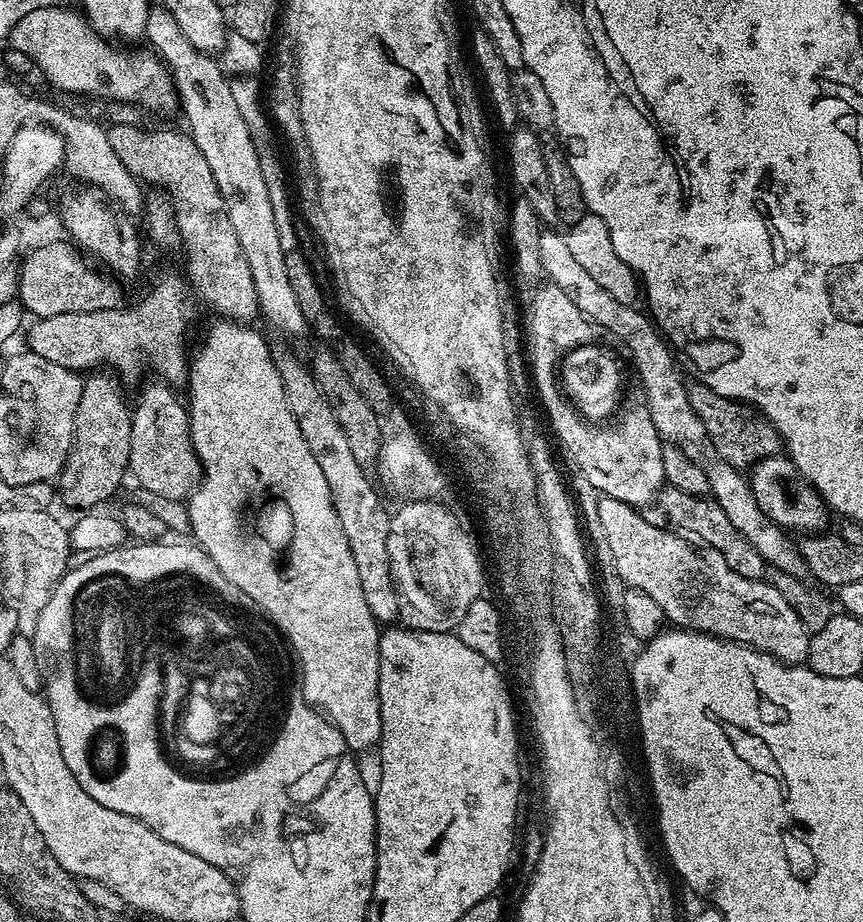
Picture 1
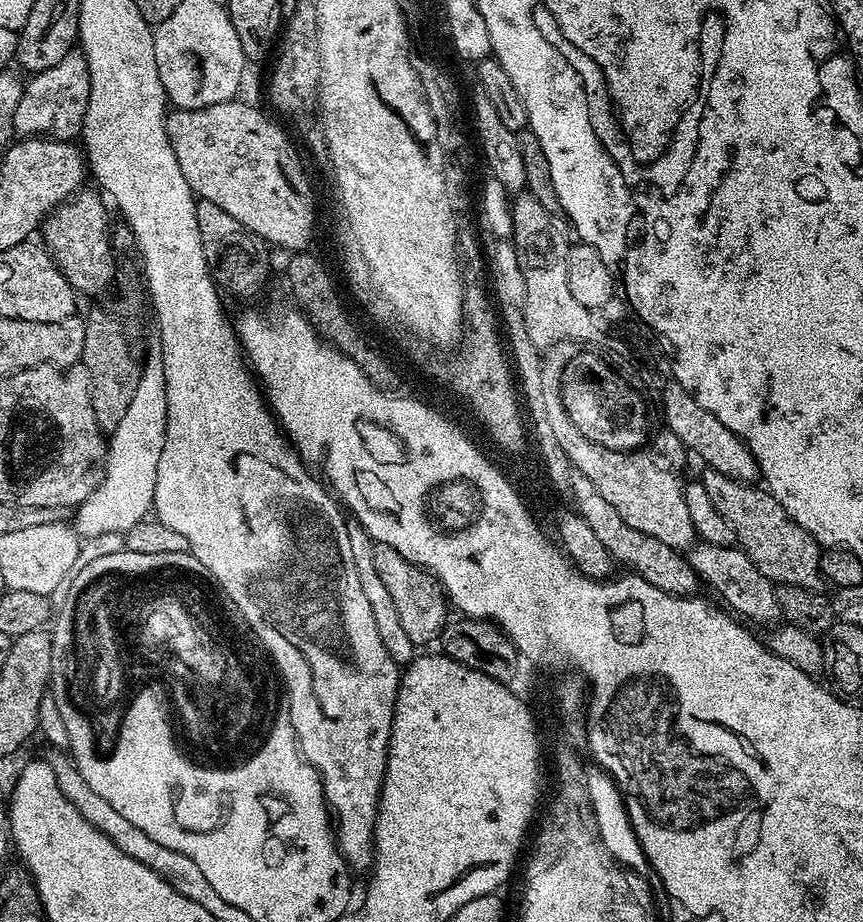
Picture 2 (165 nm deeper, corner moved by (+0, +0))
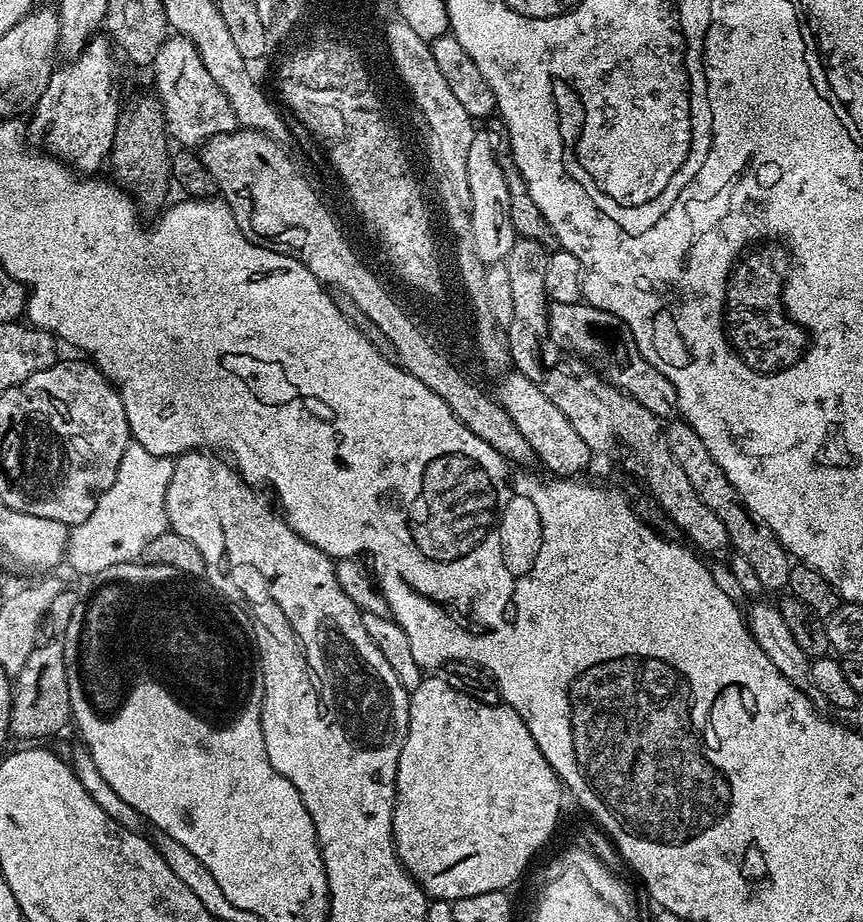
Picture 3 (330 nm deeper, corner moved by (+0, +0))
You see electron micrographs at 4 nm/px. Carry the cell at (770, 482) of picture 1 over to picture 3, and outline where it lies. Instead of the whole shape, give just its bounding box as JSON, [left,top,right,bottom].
[547,302,677,418]

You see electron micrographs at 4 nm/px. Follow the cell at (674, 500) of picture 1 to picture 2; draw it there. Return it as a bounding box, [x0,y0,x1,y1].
[687,542,780,625]

